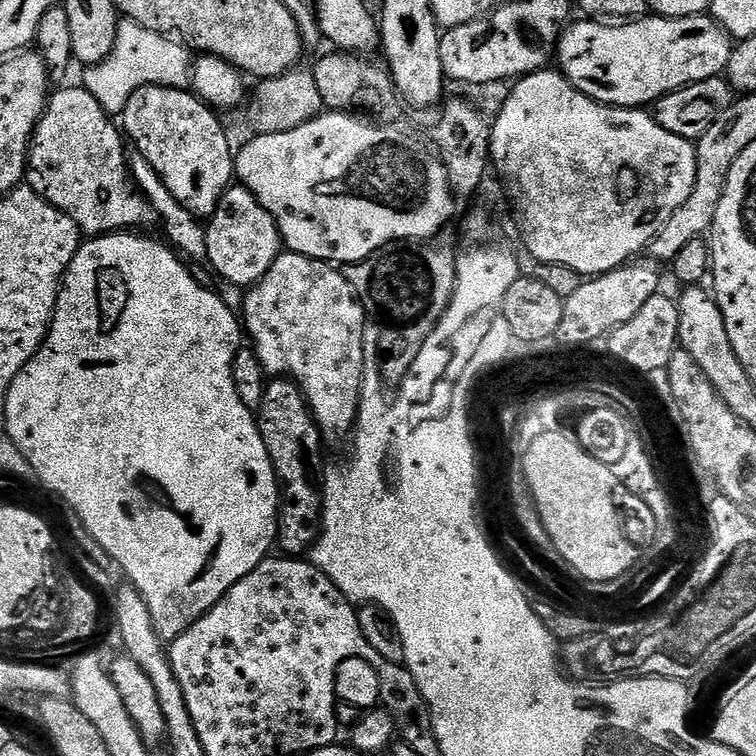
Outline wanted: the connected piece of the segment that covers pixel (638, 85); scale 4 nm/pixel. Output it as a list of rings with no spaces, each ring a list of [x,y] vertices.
[[[648,14],[627,22],[612,23],[601,22],[596,18],[580,18],[577,24],[569,23],[560,33],[554,60],[560,63],[559,71],[579,92],[597,100],[599,104],[643,109],[668,92],[727,73],[733,47],[732,37],[708,14],[686,18]]]

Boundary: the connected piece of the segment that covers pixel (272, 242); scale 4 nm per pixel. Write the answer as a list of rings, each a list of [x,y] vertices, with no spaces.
[[[233,186],[218,202],[216,212],[206,224],[208,230],[207,263],[221,277],[221,281],[236,284],[242,289],[249,289],[264,277],[266,270],[282,251],[280,231],[274,218],[243,186]]]

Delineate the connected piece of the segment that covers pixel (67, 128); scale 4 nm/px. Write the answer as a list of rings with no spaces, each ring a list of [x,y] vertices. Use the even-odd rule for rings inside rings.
[[[79,85],[57,92],[55,89],[32,132],[27,187],[72,218],[88,238],[140,230],[143,224],[155,225],[156,212],[133,184],[130,158],[124,148],[126,140],[121,129],[89,91]]]

